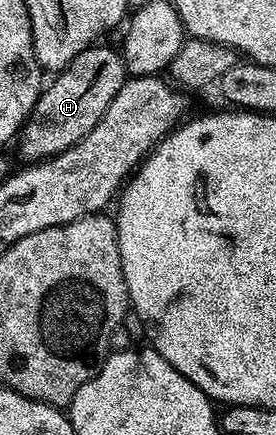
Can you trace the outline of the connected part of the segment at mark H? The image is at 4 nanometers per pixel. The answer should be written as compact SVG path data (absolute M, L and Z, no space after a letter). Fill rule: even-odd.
M93 44L86 47L65 70L59 71L52 83L45 85L40 91L40 99L34 104L27 122L22 127L20 154L29 163L53 158L69 150L78 140L82 140L98 120L110 108L110 100L118 96L118 88L122 88L126 71L124 55L119 49L111 50L104 44Z

